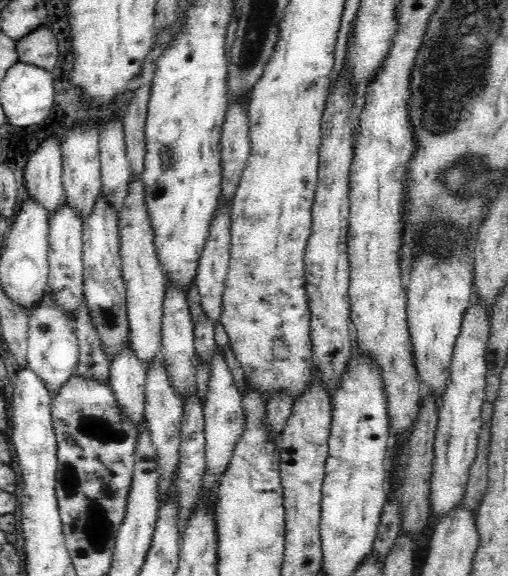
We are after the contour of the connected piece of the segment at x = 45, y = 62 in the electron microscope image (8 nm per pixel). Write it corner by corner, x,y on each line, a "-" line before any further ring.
39,27
33,33
16,40
19,61
36,65
52,72
58,65
57,40
48,27

